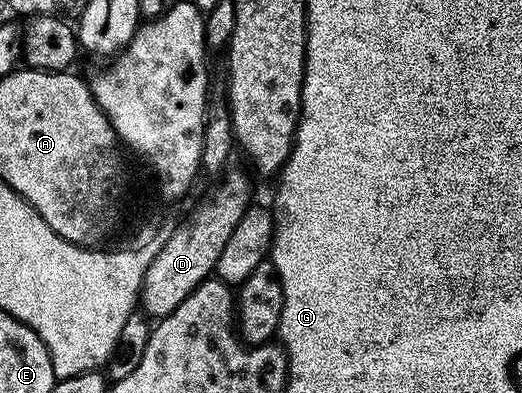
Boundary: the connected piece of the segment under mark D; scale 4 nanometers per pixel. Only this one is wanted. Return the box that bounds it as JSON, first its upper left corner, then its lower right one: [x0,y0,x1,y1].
[139,168,253,318]

